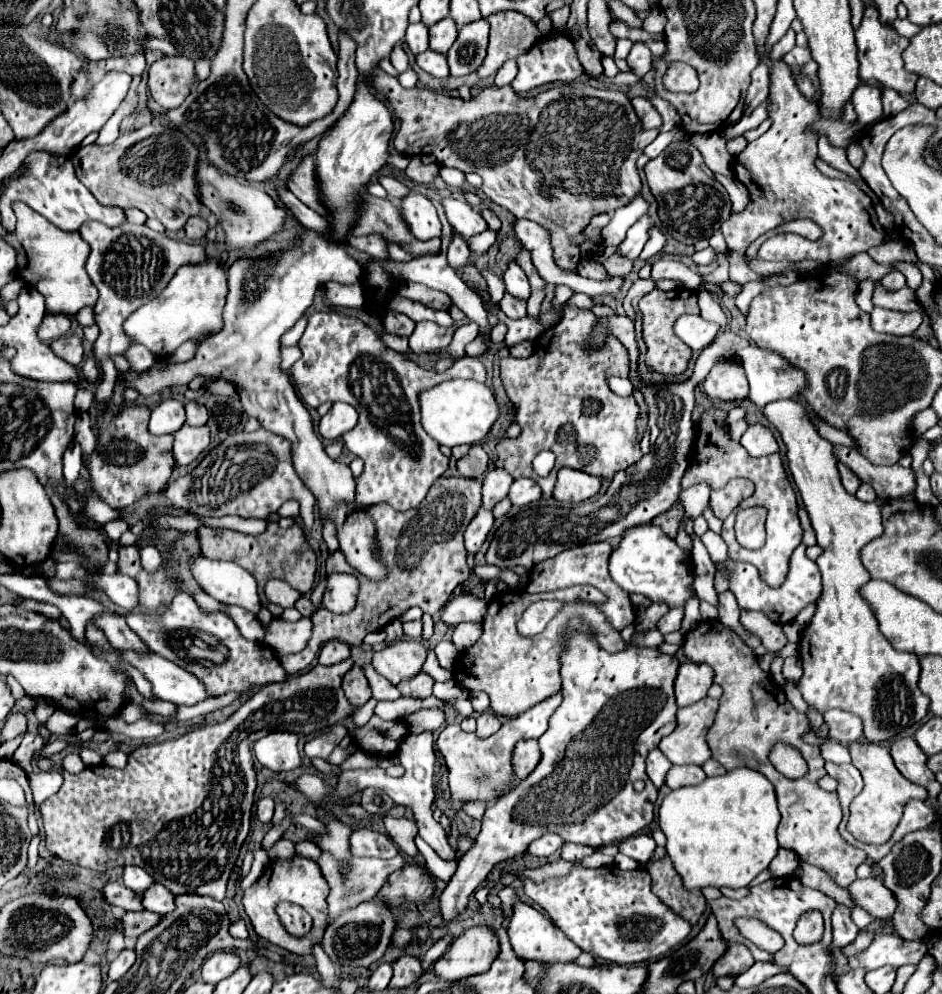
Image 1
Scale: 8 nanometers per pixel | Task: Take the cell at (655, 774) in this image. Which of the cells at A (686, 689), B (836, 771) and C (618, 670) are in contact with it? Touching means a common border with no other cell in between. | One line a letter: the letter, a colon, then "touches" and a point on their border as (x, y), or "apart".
A: apart
B: apart
C: touches (645, 769)

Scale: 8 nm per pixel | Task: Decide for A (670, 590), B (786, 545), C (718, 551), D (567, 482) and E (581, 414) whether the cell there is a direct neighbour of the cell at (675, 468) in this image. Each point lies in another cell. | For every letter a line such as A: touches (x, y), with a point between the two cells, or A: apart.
A: touches (632, 528)
B: touches (692, 456)
C: apart
D: touches (580, 502)
E: touches (606, 341)

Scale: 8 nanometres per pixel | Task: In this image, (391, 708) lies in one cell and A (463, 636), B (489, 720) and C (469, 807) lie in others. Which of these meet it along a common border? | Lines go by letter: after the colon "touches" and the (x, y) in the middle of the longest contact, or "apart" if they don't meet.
A: apart
B: apart
C: apart

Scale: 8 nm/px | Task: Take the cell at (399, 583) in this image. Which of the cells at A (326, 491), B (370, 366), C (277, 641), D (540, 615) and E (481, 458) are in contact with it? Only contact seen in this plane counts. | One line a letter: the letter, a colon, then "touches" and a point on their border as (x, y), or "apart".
A: touches (372, 551)
B: touches (407, 509)
C: touches (304, 646)
D: apart
E: touches (468, 477)

